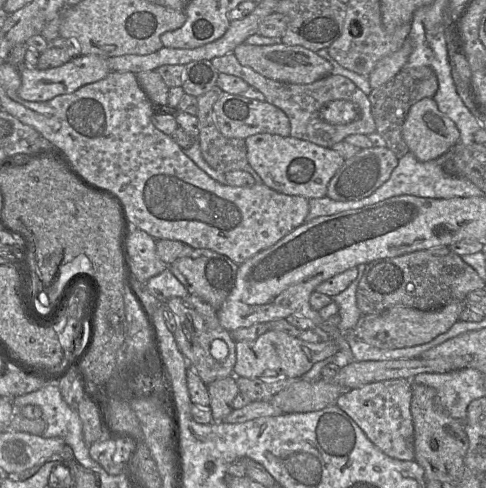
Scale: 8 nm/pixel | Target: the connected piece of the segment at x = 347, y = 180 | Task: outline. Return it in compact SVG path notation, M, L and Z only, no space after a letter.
M387 147L360 149L331 178L326 195L335 201L365 198L389 179L398 161Z

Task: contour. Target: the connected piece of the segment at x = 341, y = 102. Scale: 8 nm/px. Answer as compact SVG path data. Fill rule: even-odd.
M233 53L211 59L219 73L237 76L260 91L265 101L281 109L289 119L290 136L331 148L352 134L368 135L376 132L368 98L351 80L340 75L328 75L311 84L283 83L266 78L239 63Z

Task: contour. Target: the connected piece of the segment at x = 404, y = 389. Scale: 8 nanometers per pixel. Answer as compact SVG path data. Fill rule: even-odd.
M409 379L371 382L351 389L339 396L336 405L364 432L367 438L387 456L401 460L415 460L414 428L410 411L412 386Z

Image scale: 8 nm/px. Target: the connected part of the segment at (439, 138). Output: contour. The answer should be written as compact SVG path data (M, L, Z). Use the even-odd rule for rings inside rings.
M433 98L413 104L402 126L402 137L410 152L422 162L435 160L459 142L455 123L439 111Z

